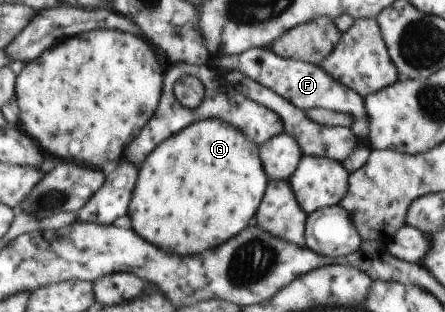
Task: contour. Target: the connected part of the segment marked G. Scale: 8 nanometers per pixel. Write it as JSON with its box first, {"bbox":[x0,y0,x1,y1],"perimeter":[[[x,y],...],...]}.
{"bbox":[127,119,269,256],"perimeter":[[[206,119],[174,134],[146,158],[127,214],[146,242],[180,256],[200,254],[253,222],[269,181],[257,144],[222,119]]]}

